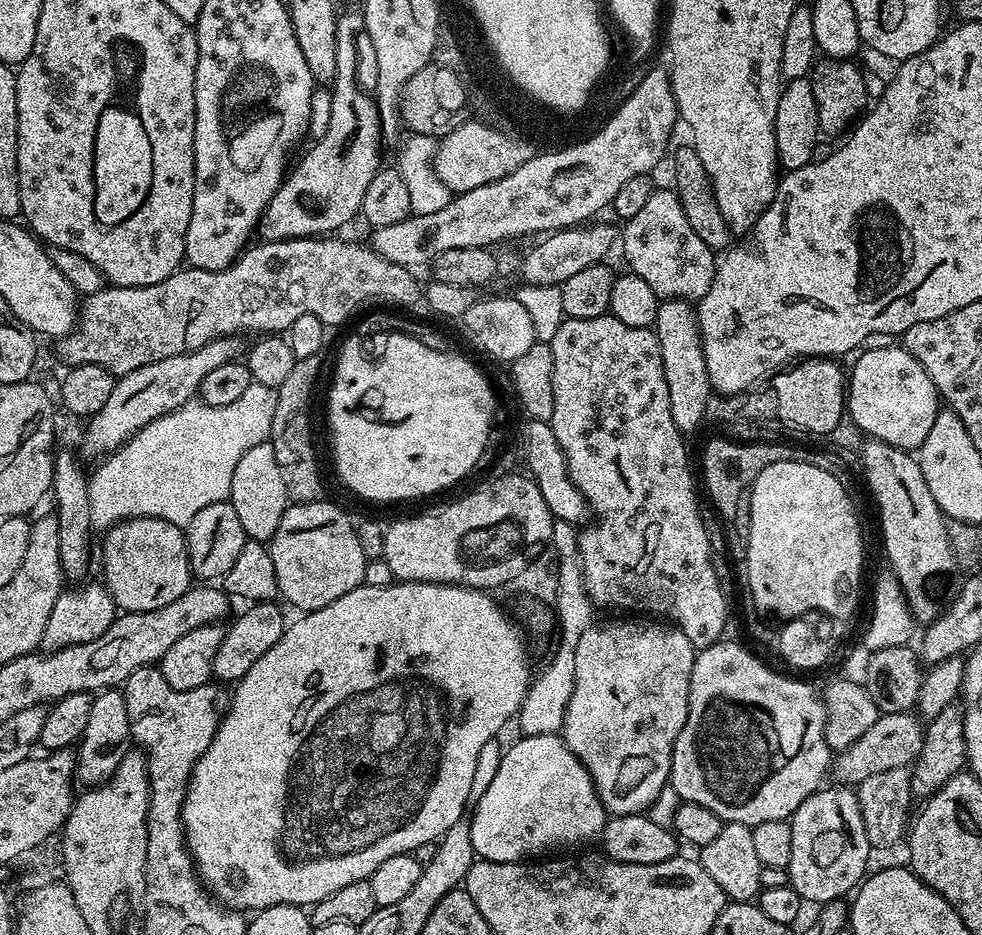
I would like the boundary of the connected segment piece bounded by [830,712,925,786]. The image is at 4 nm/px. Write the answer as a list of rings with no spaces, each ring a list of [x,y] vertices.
[[[912,712],[883,713],[874,722],[874,726],[870,726],[870,730],[866,730],[866,734],[858,738],[858,742],[854,742],[835,757],[830,769],[831,775],[836,775],[841,785],[858,786],[866,778],[870,778],[870,774],[882,774],[882,770],[908,768],[915,764],[922,750],[924,730],[925,725]]]

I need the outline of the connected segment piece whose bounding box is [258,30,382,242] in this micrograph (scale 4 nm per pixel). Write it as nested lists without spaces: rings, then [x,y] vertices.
[[[346,30],[336,36],[336,69],[330,85],[331,115],[326,134],[317,139],[313,148],[285,175],[284,183],[270,198],[260,216],[258,236],[261,241],[302,240],[332,234],[335,228],[360,216],[362,198],[370,178],[380,171],[380,112],[376,101],[360,89],[356,71],[360,68],[362,46],[354,42]]]

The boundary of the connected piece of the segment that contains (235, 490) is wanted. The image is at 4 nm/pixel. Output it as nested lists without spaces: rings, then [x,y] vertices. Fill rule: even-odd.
[[[271,442],[250,446],[250,450],[238,458],[238,466],[234,466],[230,503],[238,513],[238,522],[242,522],[242,530],[247,539],[271,541],[290,503],[286,494],[286,482],[282,482],[282,470],[274,458]]]

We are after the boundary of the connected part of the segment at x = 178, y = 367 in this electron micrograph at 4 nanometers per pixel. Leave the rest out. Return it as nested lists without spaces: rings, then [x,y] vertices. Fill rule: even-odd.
[[[239,335],[220,336],[203,344],[193,352],[174,354],[172,358],[162,358],[158,362],[150,362],[146,366],[138,366],[138,370],[130,370],[119,377],[106,401],[106,406],[98,410],[87,421],[88,429],[84,432],[84,452],[88,456],[104,458],[121,448],[134,434],[138,434],[150,422],[178,410],[189,403],[199,393],[202,378],[222,366],[222,362],[237,359],[245,351]]]

